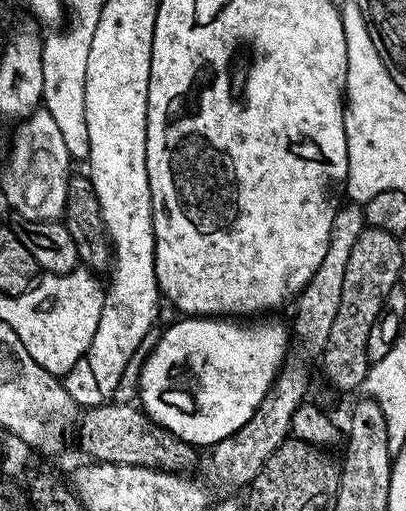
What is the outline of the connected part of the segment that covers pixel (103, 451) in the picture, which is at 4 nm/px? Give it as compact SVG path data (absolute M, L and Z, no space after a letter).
M106 402L88 408L79 424L79 444L90 459L104 464L132 464L146 468L160 468L166 472L190 473L195 464L196 445L177 438L160 424L147 417L142 407L132 404Z

